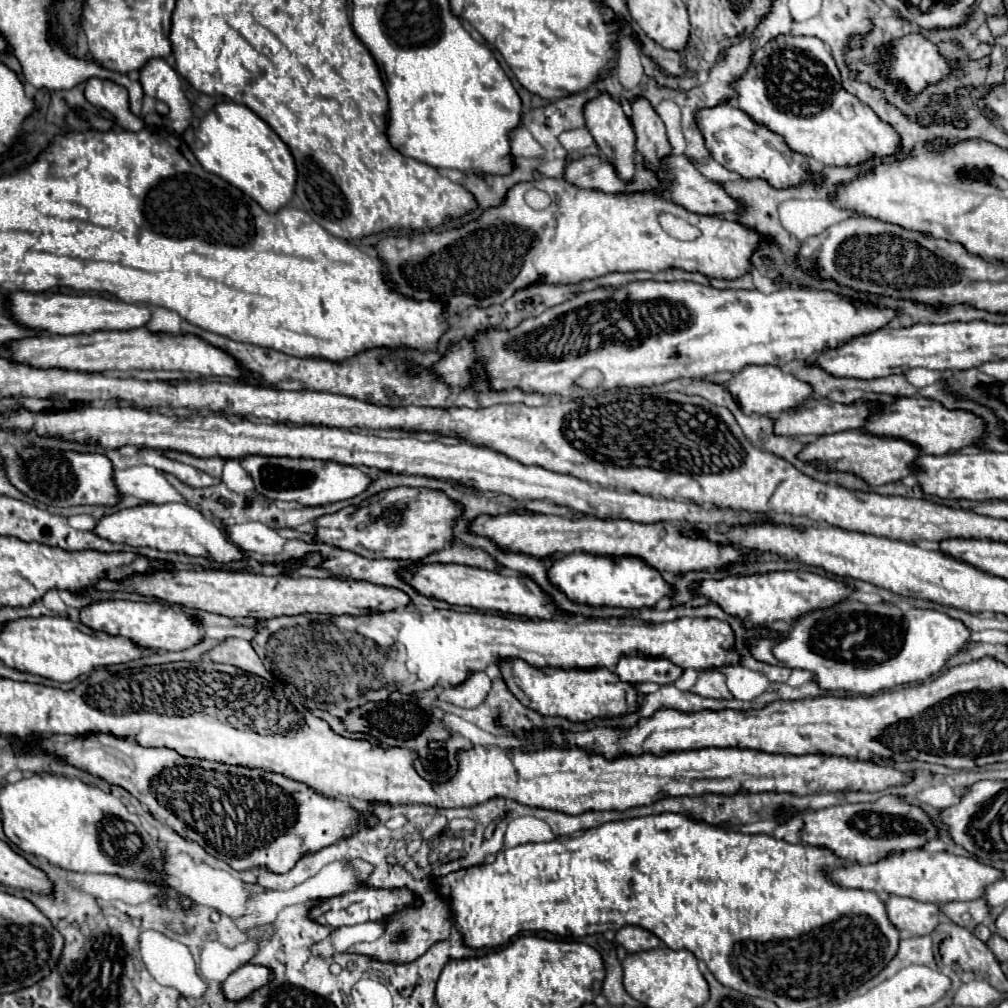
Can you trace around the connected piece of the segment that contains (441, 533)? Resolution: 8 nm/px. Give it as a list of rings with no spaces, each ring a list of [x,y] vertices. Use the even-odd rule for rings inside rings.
[[[398,486],[372,496],[372,506],[348,506],[316,520],[318,542],[334,544],[364,558],[390,560],[422,560],[432,552],[440,552],[454,542],[454,526],[464,506],[446,494],[430,488]]]

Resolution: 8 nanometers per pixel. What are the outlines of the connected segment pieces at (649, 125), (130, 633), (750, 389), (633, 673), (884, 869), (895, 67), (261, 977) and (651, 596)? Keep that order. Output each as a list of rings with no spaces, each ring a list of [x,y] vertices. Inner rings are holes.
[[[642,96],[632,100],[632,118],[630,118],[634,132],[636,132],[636,148],[642,154],[646,166],[656,168],[658,160],[670,154],[670,144],[666,138],[666,128],[656,110],[650,102]]]
[[[106,600],[94,602],[80,610],[82,622],[94,630],[102,630],[112,636],[130,638],[134,644],[148,650],[186,650],[204,640],[204,630],[200,624],[184,614],[176,612],[172,606],[162,602],[128,602],[128,600]]]
[[[746,366],[722,386],[726,388],[726,392],[732,394],[734,400],[738,400],[738,406],[742,408],[744,414],[760,414],[760,416],[780,414],[782,410],[798,406],[798,402],[804,402],[806,398],[812,396],[812,388],[806,382],[800,382],[792,374],[784,374],[778,366]]]
[[[622,656],[616,674],[622,682],[630,684],[642,684],[642,682],[654,682],[654,684],[672,684],[682,674],[682,668],[666,658],[642,658],[642,656]]]
[[[924,848],[920,850],[908,850],[902,854],[892,854],[890,858],[884,858],[876,864],[848,864],[844,868],[830,870],[830,878],[844,886],[844,888],[860,888],[860,890],[874,890],[878,894],[896,894],[896,896],[908,896],[920,902],[934,902],[934,904],[946,904],[956,900],[976,900],[984,896],[984,890],[1002,878],[1002,872],[978,862],[976,858],[966,856],[954,856],[948,852],[928,852]]]
[[[908,34],[894,42],[888,50],[884,68],[892,82],[902,82],[902,86],[910,90],[910,98],[950,72],[948,62],[922,34]]]
[[[242,964],[238,970],[230,974],[230,978],[224,980],[224,994],[230,1000],[242,1000],[246,994],[252,994],[258,990],[258,986],[264,986],[270,982],[272,970],[266,966],[256,966],[256,964]]]
[[[588,552],[566,554],[550,566],[550,582],[558,586],[570,600],[590,606],[620,606],[620,608],[650,608],[664,596],[674,596],[674,586],[648,562],[636,556],[596,556]]]

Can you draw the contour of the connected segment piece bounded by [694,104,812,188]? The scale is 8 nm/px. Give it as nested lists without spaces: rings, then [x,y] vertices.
[[[726,104],[700,108],[694,114],[694,122],[700,134],[704,136],[706,150],[710,152],[710,156],[724,168],[734,170],[744,178],[766,178],[772,186],[786,188],[786,186],[798,186],[812,174],[804,156],[792,152],[786,146],[786,142],[782,142],[782,136],[766,130],[766,126],[758,126],[746,112],[738,108]]]

